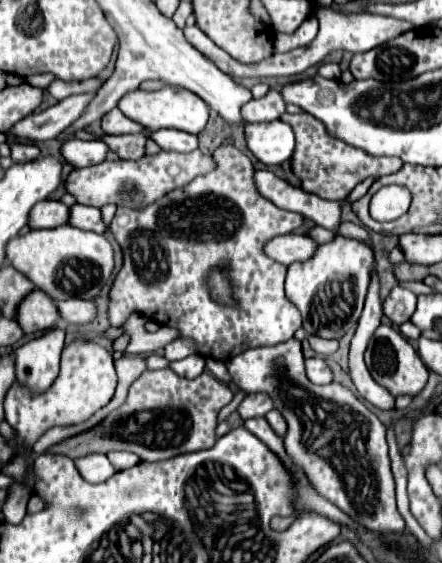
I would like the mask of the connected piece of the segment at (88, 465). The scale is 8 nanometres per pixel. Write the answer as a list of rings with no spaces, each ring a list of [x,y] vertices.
[[[105,454],[83,456],[81,460],[75,460],[75,464],[77,464],[77,470],[81,472],[81,476],[93,484],[105,482],[115,474],[115,468]]]

